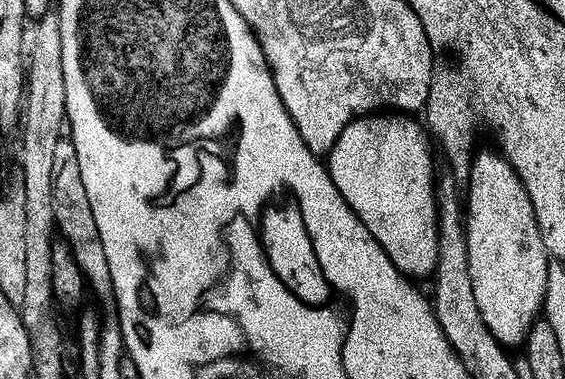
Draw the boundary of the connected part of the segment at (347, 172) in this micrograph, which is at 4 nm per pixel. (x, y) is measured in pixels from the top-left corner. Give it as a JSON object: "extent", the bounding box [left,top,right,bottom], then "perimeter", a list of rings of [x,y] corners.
{"extent":[326,113,439,277],"perimeter":[[[369,113],[353,119],[346,129],[342,129],[335,145],[329,148],[326,166],[344,200],[354,209],[366,229],[370,230],[378,245],[382,245],[393,265],[409,277],[431,276],[436,270],[439,249],[436,208],[438,170],[432,164],[429,132],[412,119],[415,118],[404,113]]]}

